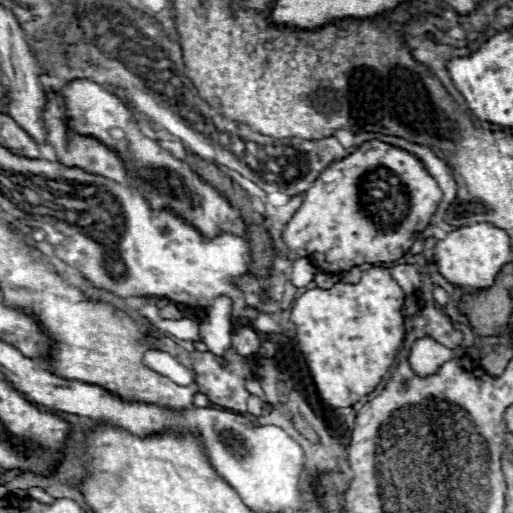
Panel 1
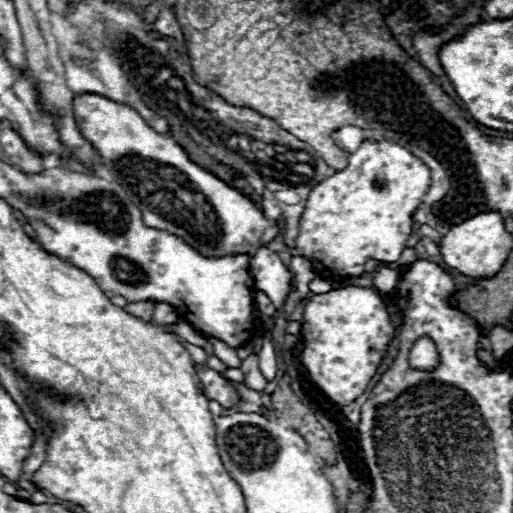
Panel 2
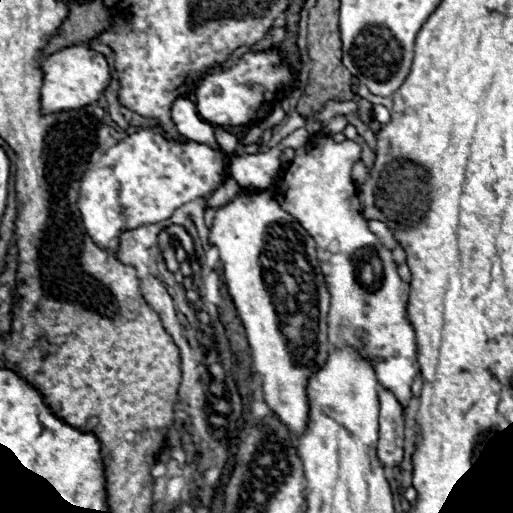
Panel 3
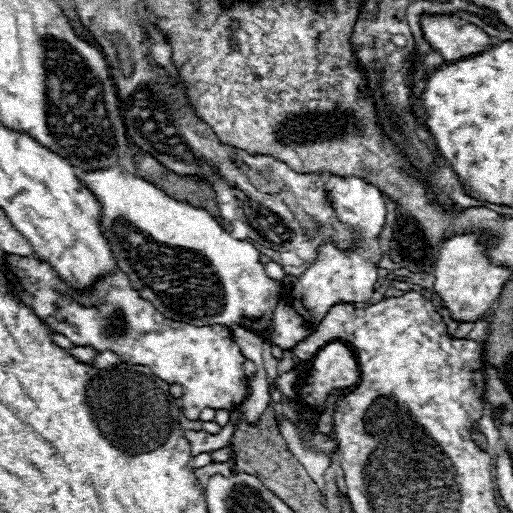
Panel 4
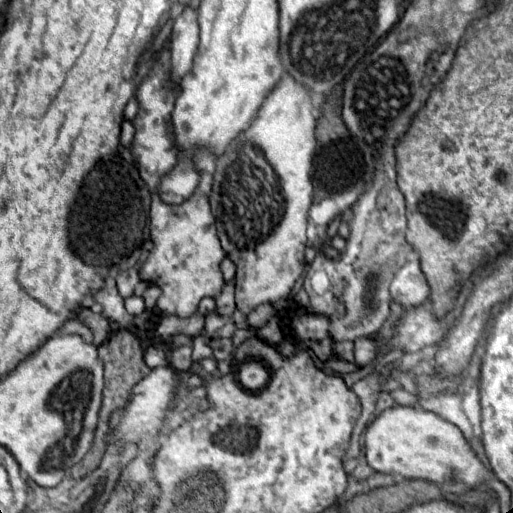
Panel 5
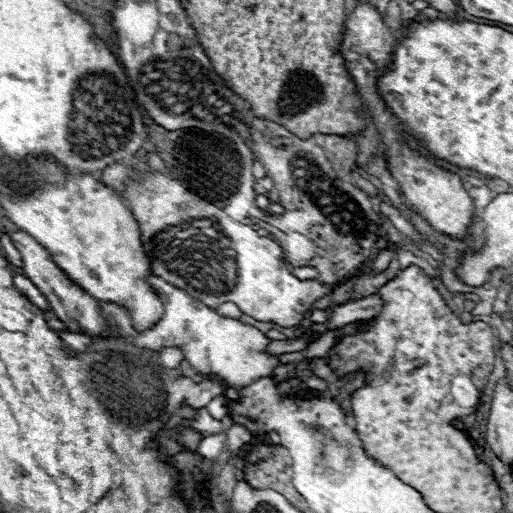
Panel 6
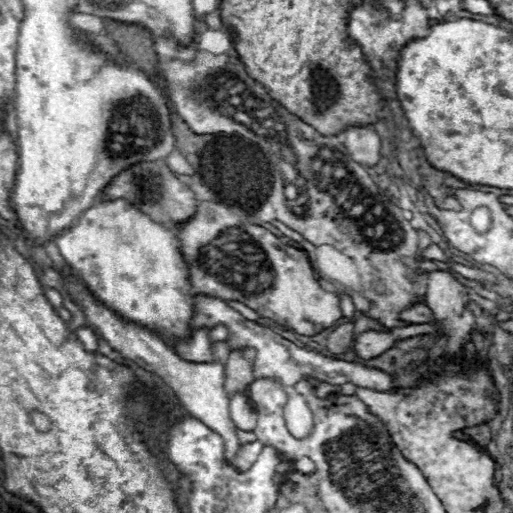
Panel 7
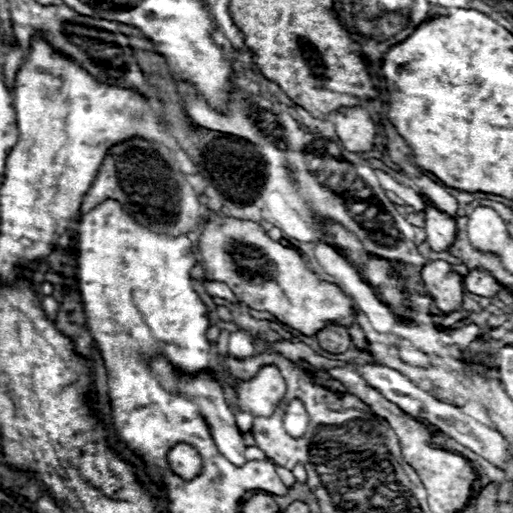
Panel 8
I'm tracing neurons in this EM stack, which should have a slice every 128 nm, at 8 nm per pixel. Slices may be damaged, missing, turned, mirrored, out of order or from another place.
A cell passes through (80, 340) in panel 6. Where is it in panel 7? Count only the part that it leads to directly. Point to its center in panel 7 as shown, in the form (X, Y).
(90, 342)

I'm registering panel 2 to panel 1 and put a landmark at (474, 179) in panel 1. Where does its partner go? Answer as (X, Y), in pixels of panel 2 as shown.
(475, 178)

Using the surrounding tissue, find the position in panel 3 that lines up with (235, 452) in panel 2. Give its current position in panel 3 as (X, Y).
(402, 64)

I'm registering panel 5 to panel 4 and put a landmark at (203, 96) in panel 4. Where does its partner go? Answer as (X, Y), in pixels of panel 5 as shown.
(415, 120)

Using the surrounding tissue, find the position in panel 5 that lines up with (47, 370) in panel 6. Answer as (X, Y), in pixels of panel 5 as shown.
(80, 132)

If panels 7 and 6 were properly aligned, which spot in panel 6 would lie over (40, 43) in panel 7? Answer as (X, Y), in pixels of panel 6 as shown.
(9, 35)

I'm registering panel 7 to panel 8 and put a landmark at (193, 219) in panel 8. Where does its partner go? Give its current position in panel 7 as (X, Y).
(195, 225)

